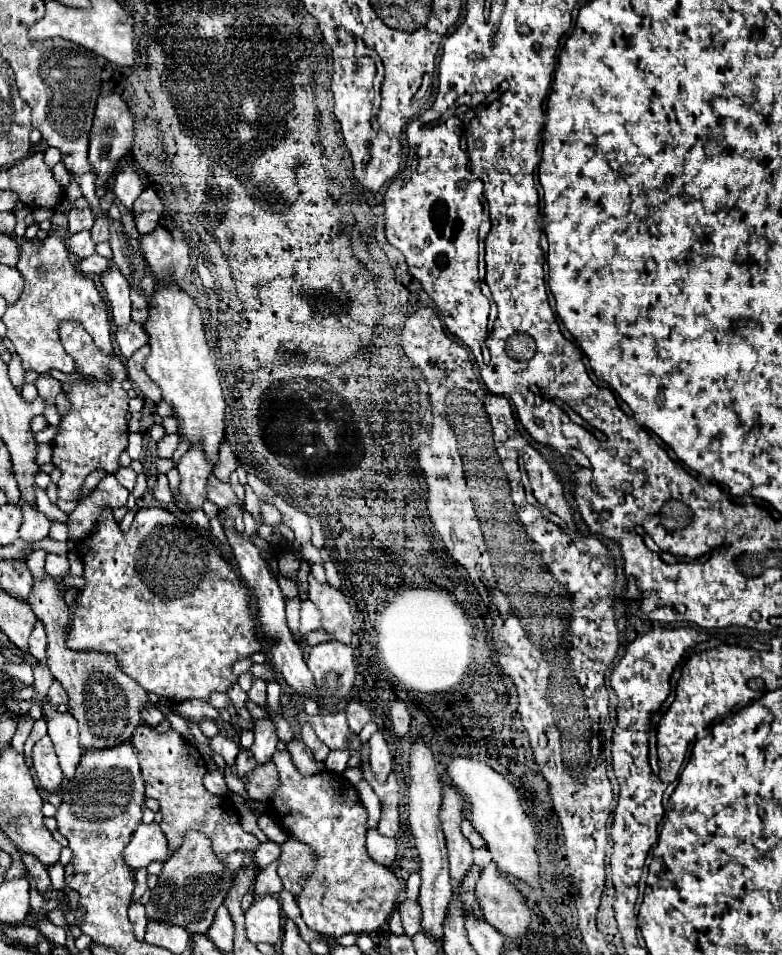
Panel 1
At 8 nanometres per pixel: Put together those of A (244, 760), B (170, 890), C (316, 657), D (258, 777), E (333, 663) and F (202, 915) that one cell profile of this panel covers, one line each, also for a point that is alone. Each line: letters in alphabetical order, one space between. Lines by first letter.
A
B F
C E
D

